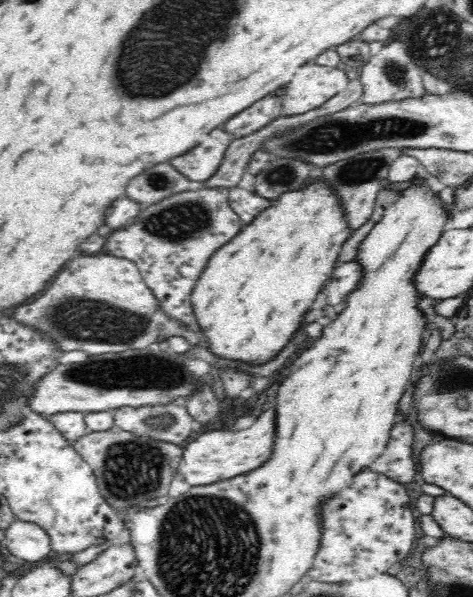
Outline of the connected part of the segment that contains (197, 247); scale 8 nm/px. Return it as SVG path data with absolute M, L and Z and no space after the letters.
M204 188L200 190L188 190L178 193L176 196L168 196L162 202L146 208L136 222L126 228L114 230L105 237L104 252L108 255L118 256L130 260L138 266L141 277L145 280L153 297L157 300L157 306L161 312L171 320L178 322L182 328L201 332L200 323L194 315L191 296L204 270L208 267L210 257L228 240L232 240L242 228L240 217L231 209L227 201L226 192L220 188Z

